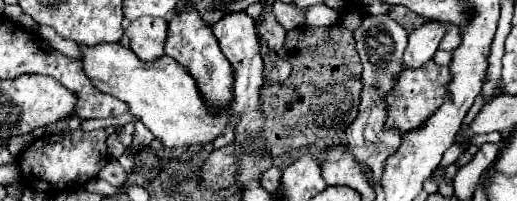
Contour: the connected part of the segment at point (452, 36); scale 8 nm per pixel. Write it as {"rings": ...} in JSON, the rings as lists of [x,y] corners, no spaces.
{"rings":[[[445,24],[445,26],[447,26],[447,34],[441,40],[439,48],[451,52],[453,48],[457,48],[457,44],[461,44],[461,32],[457,32],[457,26],[451,26],[451,24]]]}

